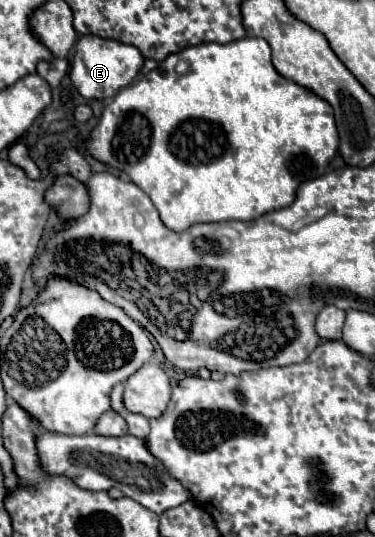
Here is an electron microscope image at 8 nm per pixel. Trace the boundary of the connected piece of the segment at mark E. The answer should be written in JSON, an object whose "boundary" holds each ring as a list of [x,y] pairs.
{"boundary":[[[81,35],[71,59],[71,81],[85,99],[107,99],[113,97],[121,87],[127,87],[141,73],[143,61],[143,55],[133,45],[101,39],[95,35]]]}

